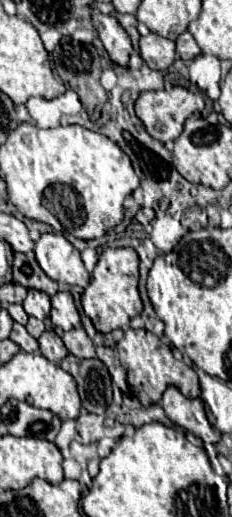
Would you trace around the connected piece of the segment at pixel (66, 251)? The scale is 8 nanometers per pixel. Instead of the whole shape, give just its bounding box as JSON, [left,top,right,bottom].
[34,234,90,288]

